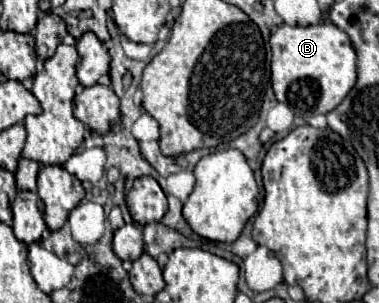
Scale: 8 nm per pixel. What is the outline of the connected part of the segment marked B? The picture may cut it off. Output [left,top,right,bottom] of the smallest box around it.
[271,24,357,118]

